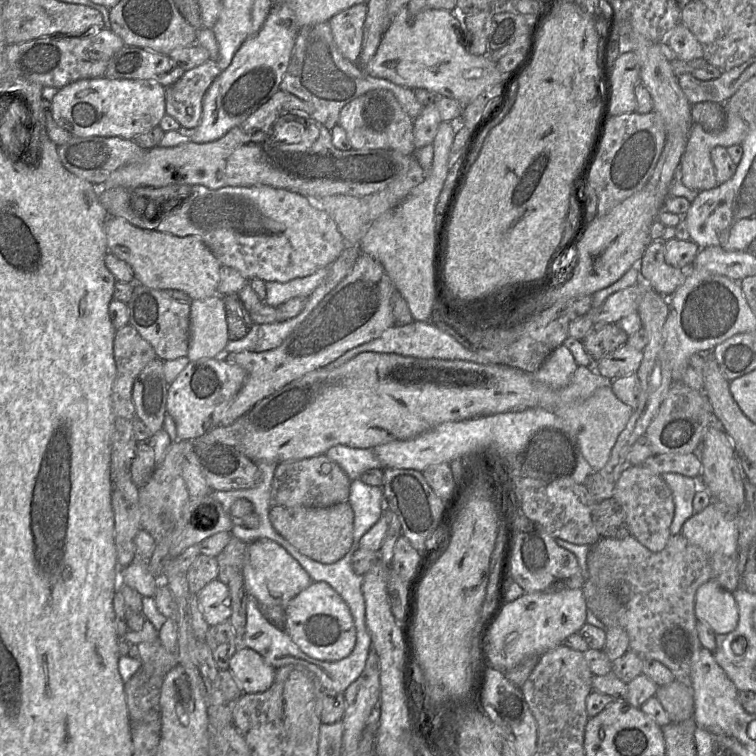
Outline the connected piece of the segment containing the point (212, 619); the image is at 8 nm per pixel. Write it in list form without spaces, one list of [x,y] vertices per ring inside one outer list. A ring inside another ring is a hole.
[[[215,579],[198,593],[198,602],[207,624],[214,626],[230,620],[231,594],[227,584]]]

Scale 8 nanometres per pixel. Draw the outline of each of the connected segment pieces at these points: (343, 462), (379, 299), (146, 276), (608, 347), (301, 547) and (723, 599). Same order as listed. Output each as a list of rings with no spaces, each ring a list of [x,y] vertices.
[[[337,445],[329,449],[325,455],[337,463],[351,481],[358,479],[366,470],[383,469],[382,463],[375,455],[373,448],[352,448]]]
[[[362,253],[348,275],[330,291],[308,317],[276,349],[261,353],[228,353],[226,360],[246,372],[245,381],[222,413],[219,426],[233,424],[258,402],[287,384],[321,367],[326,367],[345,352],[379,337],[395,325],[391,297],[396,287],[383,265]]]
[[[109,216],[105,222],[108,253],[129,264],[135,276],[134,284],[157,290],[180,290],[192,300],[200,300],[218,294],[221,264],[207,245],[196,236],[178,237],[169,233],[148,230],[132,225],[121,217]]]
[[[609,323],[595,326],[581,342],[595,363],[626,344],[628,336],[618,323]]]
[[[347,501],[325,508],[273,505],[269,519],[274,529],[294,548],[320,563],[337,562],[349,552],[353,544],[354,512]]]
[[[710,579],[696,592],[695,615],[698,621],[707,623],[715,634],[728,634],[736,629],[739,616],[732,592]]]

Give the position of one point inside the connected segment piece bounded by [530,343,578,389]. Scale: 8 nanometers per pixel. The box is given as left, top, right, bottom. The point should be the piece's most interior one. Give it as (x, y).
(557, 370)

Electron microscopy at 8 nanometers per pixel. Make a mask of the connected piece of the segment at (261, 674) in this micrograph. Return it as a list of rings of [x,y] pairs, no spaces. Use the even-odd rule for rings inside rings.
[[[239,647],[232,656],[228,670],[238,682],[243,693],[261,693],[274,681],[276,668],[269,665],[255,650]]]

